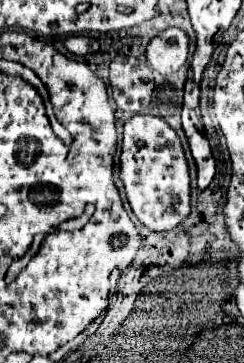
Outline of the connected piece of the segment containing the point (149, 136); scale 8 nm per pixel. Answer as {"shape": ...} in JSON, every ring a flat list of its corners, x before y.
{"shape":[[135,115,125,123,123,131,123,149,121,149,121,179,125,183,127,201,137,215,137,219,149,227,151,231,165,233,175,229,181,221,185,221,191,213,191,181,189,181,189,165,185,159,185,151,179,135,165,123,163,117,153,115]]}

